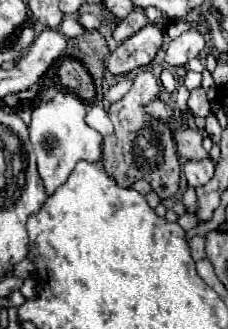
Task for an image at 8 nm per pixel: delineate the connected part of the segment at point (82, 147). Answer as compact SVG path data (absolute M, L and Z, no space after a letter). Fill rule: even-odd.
M56 92L52 98L40 102L32 110L32 120L28 124L30 128L30 142L38 156L38 172L44 180L46 192L52 194L58 186L62 186L70 172L74 170L78 160L96 162L102 156L102 134L92 130L86 124L86 108L88 104L80 100L72 92Z

